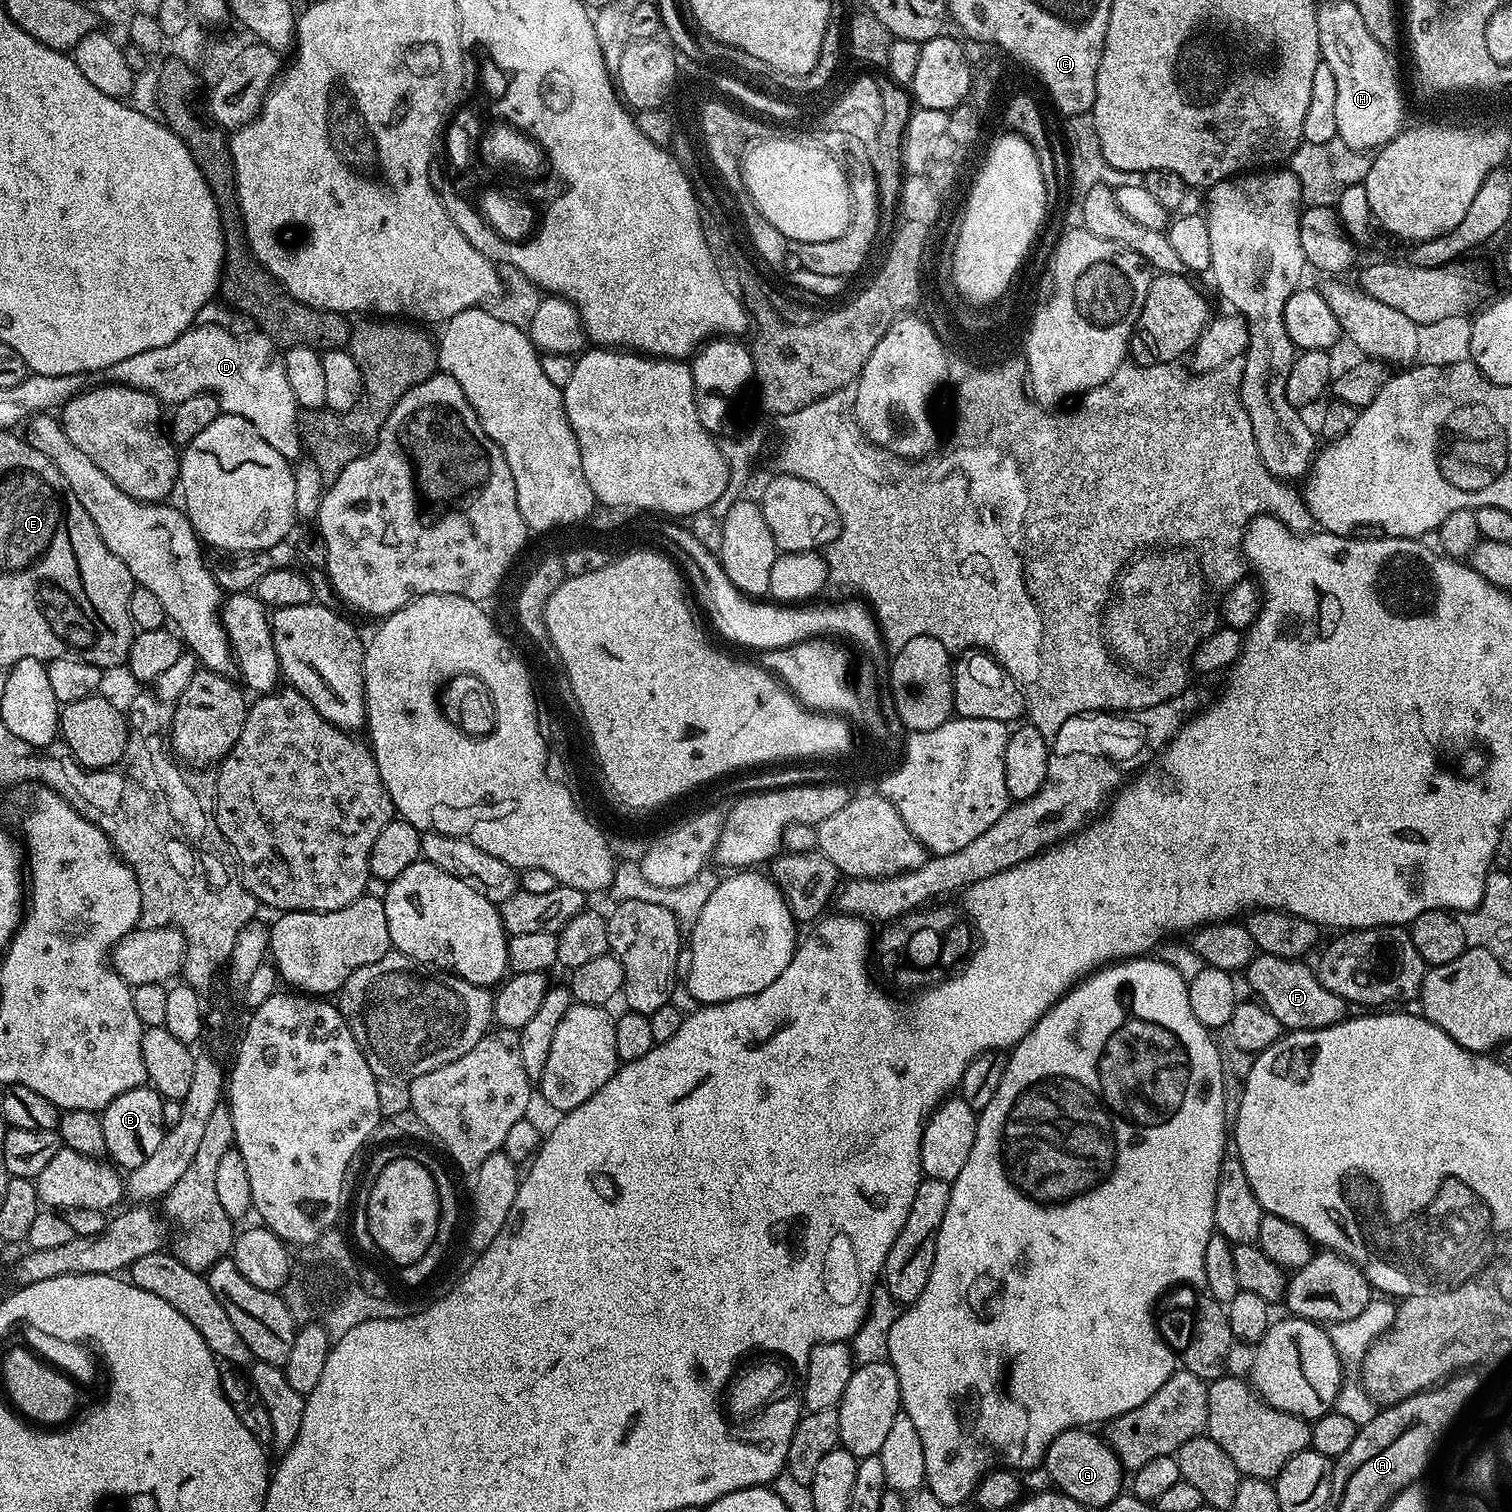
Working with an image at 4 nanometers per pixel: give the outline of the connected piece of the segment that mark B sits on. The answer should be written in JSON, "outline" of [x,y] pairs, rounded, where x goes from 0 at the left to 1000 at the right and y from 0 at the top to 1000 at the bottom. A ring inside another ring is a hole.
{"outline":[[[99,718],[83,721],[83,724],[78,724],[75,729],[68,733],[65,736],[67,753],[70,753],[70,763],[75,771],[87,774],[94,771],[94,769],[97,769],[97,766],[104,761],[110,748],[106,737],[107,726]]]}

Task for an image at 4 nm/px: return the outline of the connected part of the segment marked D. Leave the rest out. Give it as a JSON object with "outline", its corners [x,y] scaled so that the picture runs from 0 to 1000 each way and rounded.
{"outline":[[[132,213],[115,224],[112,229],[104,229],[104,231],[94,231],[94,234],[89,234],[81,239],[75,239],[75,242],[70,244],[70,249],[73,253],[82,254],[85,257],[99,260],[108,269],[116,269],[123,266],[123,263],[128,263],[128,261],[140,259],[146,267],[146,273],[163,276],[163,279],[165,279],[168,284],[171,284],[171,287],[173,287],[173,290],[176,290],[176,292],[179,292],[179,295],[181,295],[181,298],[187,300],[187,303],[192,306],[198,305],[200,293],[196,278],[197,268],[194,258],[192,258],[192,253],[189,253],[186,231],[181,228],[178,222],[169,222],[159,224],[150,216],[145,217],[143,214]]]}

